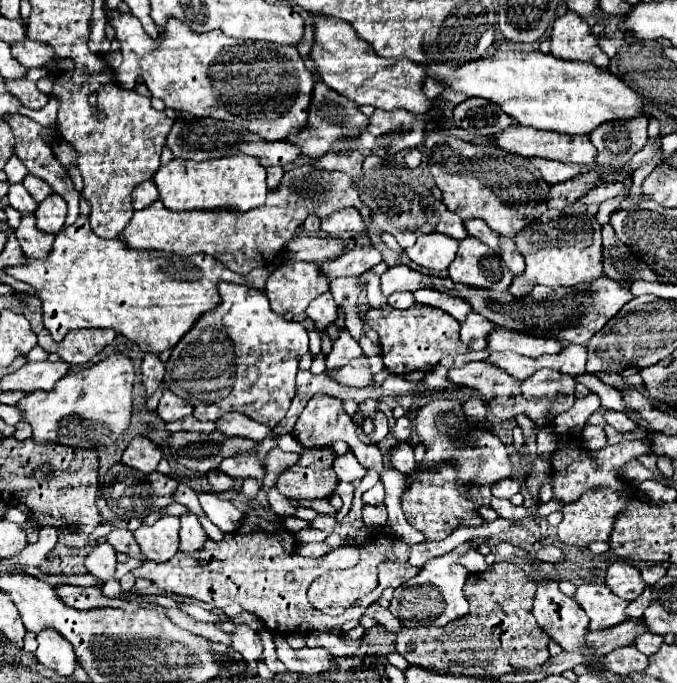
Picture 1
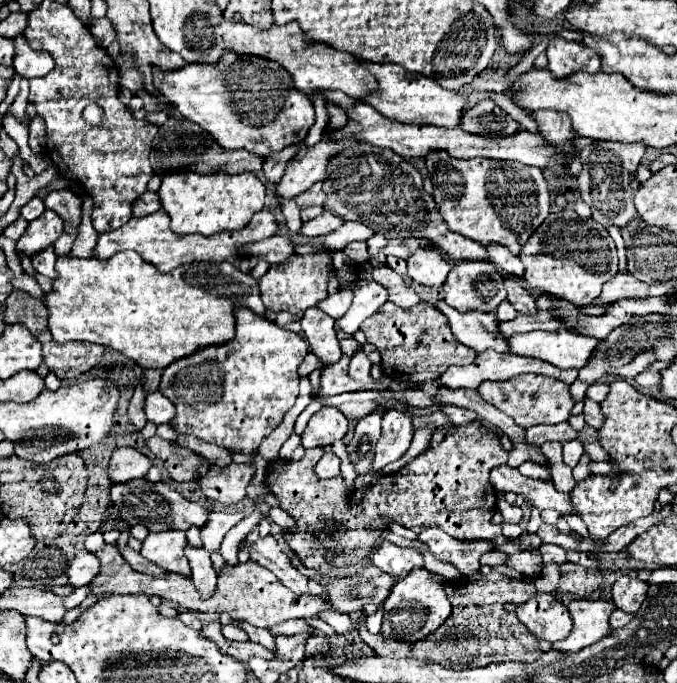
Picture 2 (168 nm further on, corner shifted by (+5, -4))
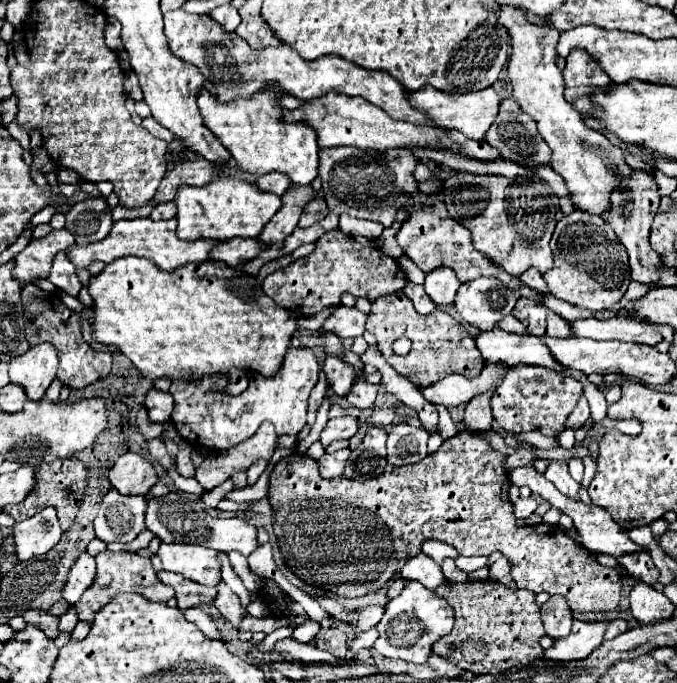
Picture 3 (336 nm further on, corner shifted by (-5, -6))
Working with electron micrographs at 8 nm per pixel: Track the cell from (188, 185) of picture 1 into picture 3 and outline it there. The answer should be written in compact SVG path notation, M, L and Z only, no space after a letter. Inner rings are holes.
M219 178L207 186L181 186L177 192L177 236L181 240L209 238L215 242L225 242L231 238L257 238L263 226L281 208L281 198L275 194L259 192L255 184L243 182L239 178Z

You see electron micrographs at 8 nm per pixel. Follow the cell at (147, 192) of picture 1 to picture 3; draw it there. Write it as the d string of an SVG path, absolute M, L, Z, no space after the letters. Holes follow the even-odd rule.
M165 202L165 204L159 204L153 208L151 212L151 218L153 220L169 220L177 214L177 208L175 208L175 202Z

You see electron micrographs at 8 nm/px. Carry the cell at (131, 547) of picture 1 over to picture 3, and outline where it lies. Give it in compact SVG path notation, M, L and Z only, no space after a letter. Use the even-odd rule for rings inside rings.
M159 572L157 574L161 582L169 584L175 588L175 598L177 598L177 606L181 610L199 606L199 604L211 604L215 600L215 592L217 588L209 588L209 586L201 586L193 580L187 580L179 574L171 574L171 572Z

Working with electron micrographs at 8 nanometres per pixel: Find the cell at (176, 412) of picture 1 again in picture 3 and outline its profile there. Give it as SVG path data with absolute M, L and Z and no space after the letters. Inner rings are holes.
M151 388L145 396L145 408L149 414L149 420L153 422L167 422L173 412L173 396L169 392L161 392L157 388Z

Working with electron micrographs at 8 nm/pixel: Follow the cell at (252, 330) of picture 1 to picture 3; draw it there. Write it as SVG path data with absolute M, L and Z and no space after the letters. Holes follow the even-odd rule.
M289 348L283 366L273 378L261 374L249 376L249 388L239 396L223 394L225 378L207 376L199 382L175 380L171 384L171 396L175 398L175 408L171 420L179 436L187 442L199 444L197 448L207 450L229 450L251 438L263 422L275 426L277 436L299 434L307 424L307 398L319 378L319 364L309 348Z

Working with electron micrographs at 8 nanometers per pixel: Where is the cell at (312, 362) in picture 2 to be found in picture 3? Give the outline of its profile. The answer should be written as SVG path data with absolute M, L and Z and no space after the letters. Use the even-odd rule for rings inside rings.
M321 372L317 386L313 388L313 392L309 396L309 426L313 426L313 422L315 422L315 414L317 414L317 408L321 406L323 398L325 398L325 392L327 392L327 380L325 380L325 374Z

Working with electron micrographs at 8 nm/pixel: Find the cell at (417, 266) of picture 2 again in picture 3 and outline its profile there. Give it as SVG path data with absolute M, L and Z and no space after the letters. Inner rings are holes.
M437 268L425 278L425 292L441 308L453 304L459 286L461 282L457 280L455 272L451 272L451 268Z

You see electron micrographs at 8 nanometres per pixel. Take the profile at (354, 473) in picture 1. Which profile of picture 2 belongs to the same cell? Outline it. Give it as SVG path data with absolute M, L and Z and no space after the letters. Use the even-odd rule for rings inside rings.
M325 452L325 456L319 460L319 464L315 466L315 474L319 478L333 478L333 476L339 476L341 474L341 460L337 454L333 452Z

